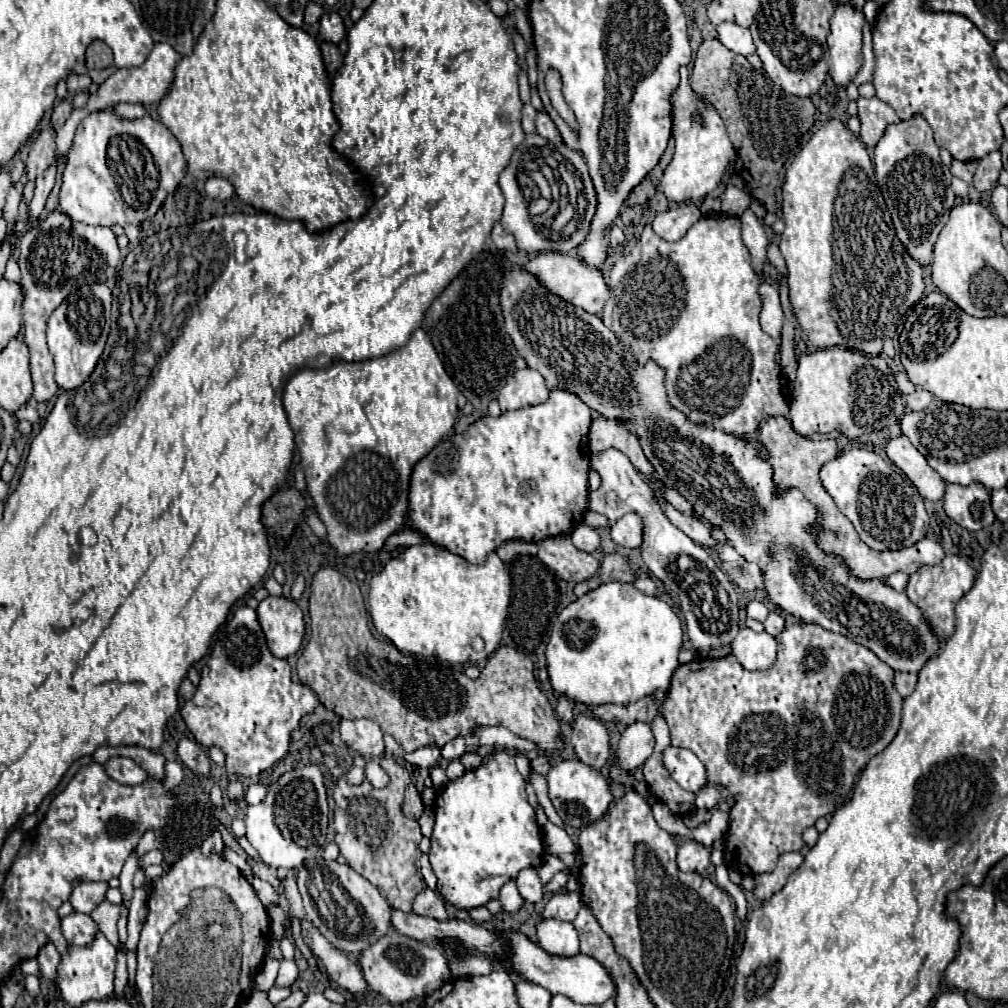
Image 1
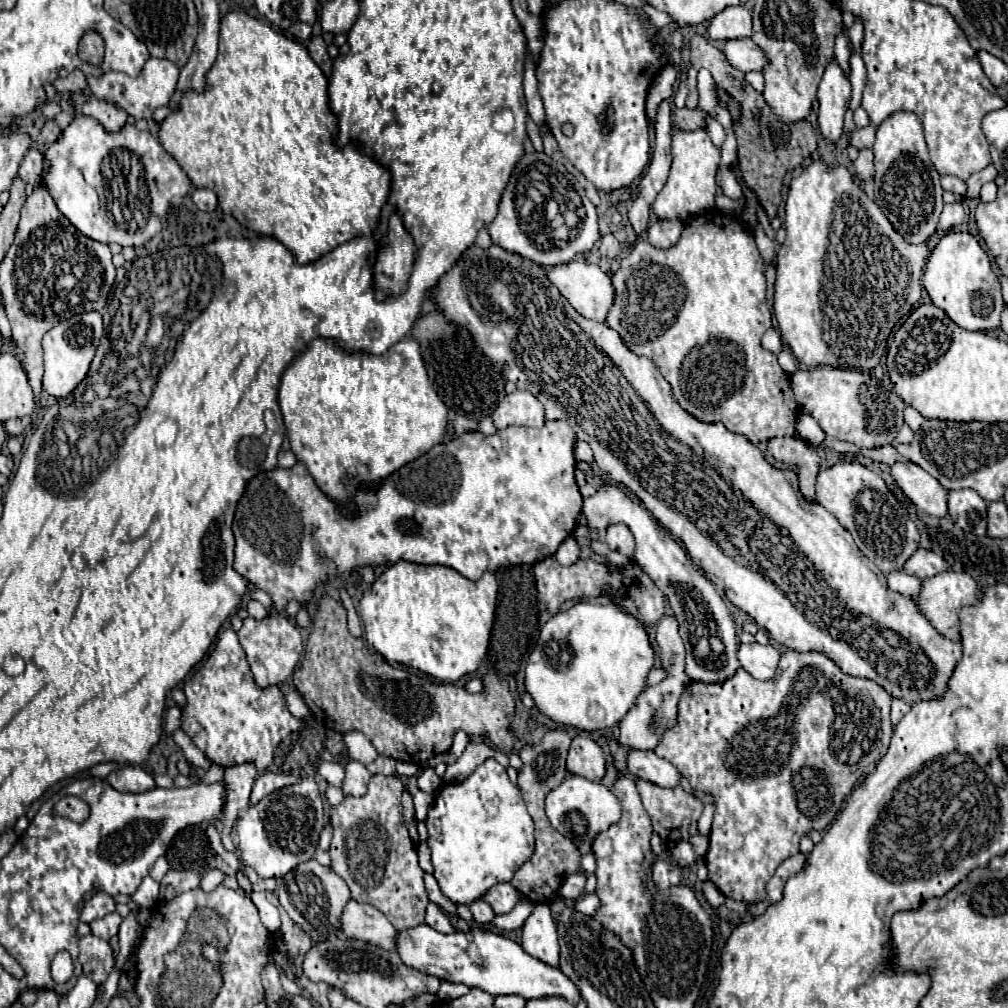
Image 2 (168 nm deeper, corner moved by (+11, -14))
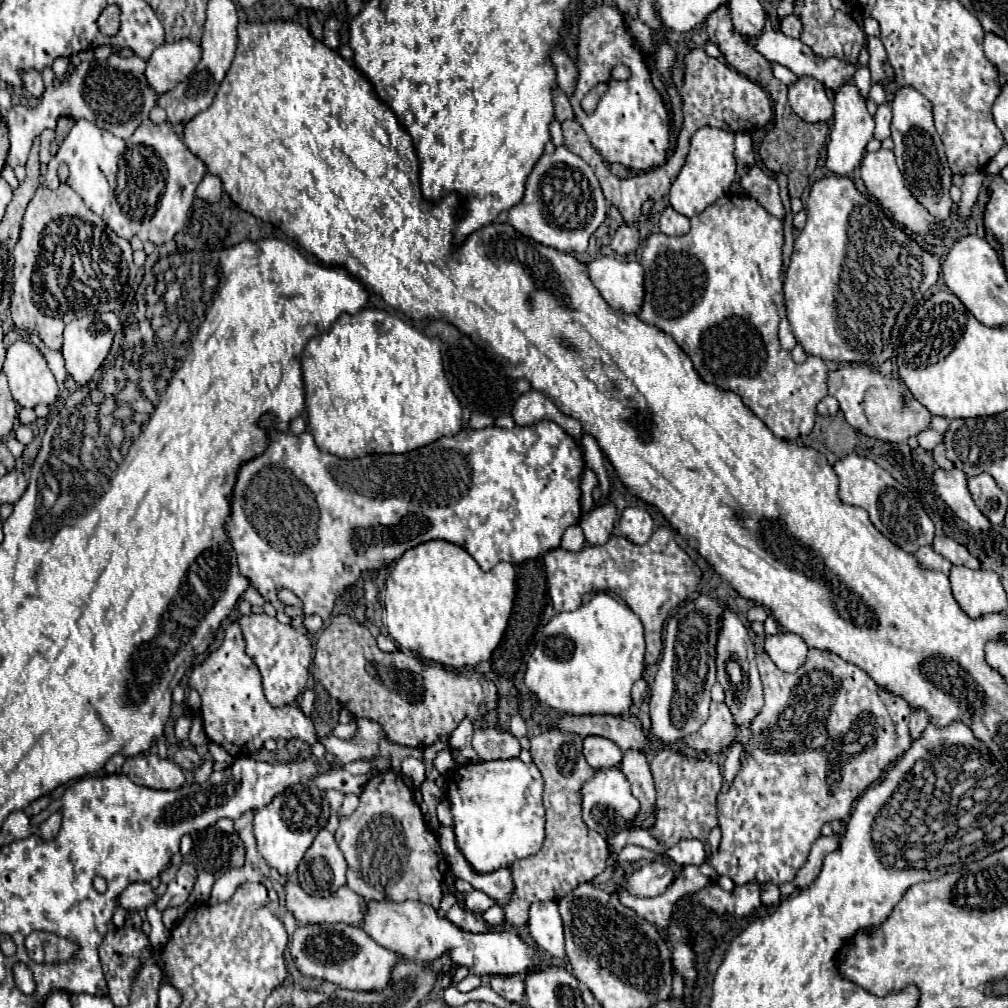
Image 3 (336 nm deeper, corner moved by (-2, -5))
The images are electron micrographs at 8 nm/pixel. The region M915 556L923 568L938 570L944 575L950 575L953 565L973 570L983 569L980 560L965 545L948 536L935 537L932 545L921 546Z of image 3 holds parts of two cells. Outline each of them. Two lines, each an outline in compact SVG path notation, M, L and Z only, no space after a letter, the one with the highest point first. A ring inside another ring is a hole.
M948 536L935 537L931 547L953 565L966 566L966 568L973 570L983 569L980 560L971 554L965 545L953 540L953 538L948 538Z
M931 545L921 546L915 553L915 556L923 568L938 570L944 575L950 575L953 564L941 554L936 553Z

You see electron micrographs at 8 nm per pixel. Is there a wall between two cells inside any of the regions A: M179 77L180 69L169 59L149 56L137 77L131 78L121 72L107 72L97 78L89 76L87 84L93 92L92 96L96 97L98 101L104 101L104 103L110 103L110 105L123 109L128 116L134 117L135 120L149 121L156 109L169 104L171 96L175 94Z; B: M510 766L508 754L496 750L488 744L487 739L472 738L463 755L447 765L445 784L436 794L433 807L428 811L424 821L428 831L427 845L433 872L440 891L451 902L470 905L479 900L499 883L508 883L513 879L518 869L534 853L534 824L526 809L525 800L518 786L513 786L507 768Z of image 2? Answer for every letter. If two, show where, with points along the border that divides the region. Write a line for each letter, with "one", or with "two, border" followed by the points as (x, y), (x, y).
A: one
B: two, border (506, 768), (493, 757), (488, 757), (465, 778), (456, 782), (445, 783)

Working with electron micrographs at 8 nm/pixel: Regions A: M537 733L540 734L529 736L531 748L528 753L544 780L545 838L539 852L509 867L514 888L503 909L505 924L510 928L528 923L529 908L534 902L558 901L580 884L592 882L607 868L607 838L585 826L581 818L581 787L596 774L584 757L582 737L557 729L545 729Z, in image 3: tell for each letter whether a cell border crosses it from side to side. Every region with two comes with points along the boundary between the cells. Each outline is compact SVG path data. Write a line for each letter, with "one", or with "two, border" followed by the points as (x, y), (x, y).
A: one

